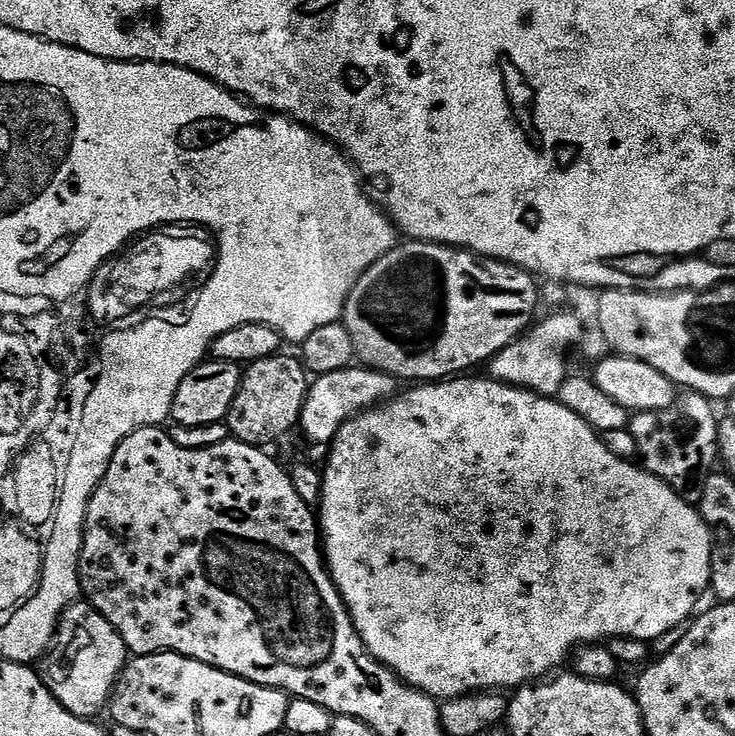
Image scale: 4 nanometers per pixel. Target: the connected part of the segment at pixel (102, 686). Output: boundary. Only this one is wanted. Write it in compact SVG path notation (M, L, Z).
M77 602L61 614L52 646L43 657L38 671L50 694L62 702L67 712L96 718L103 708L105 711L109 707L112 687L116 685L116 679L129 659L129 650L118 630L114 630L114 626L110 626L102 614L95 612L91 604Z

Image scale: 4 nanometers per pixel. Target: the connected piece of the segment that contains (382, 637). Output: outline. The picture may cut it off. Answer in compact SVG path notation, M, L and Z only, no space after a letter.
M460 374L455 378L420 382L409 387L412 388L409 392L401 391L392 399L386 400L366 412L359 412L354 419L346 421L342 430L338 430L338 434L332 439L332 443L327 449L327 452L329 451L328 461L322 464L324 485L322 486L322 498L318 505L318 523L322 537L324 562L328 566L328 573L332 575L334 586L340 592L340 597L348 608L350 618L354 622L354 630L362 638L366 650L379 664L387 666L405 684L422 690L427 696L436 697L440 702L452 700L456 696L465 696L471 692L515 690L525 684L539 681L559 669L556 667L567 658L568 651L570 651L570 656L573 650L579 649L581 646L592 646L597 642L607 642L616 637L653 642L660 635L666 634L668 630L674 630L680 623L693 619L700 595L709 591L712 582L712 534L693 505L687 504L678 493L670 490L670 486L666 486L666 482L662 482L654 474L647 472L639 463L618 458L618 454L611 452L604 444L601 433L587 424L573 410L560 404L559 399L551 396L539 396L537 392L503 384L484 374L476 375L480 374Z

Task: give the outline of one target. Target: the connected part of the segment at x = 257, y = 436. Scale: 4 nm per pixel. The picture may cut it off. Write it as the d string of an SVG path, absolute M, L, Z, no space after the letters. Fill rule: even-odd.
M284 355L267 356L243 369L240 389L230 406L226 423L229 433L244 444L269 446L300 423L310 376L297 357L295 360Z

